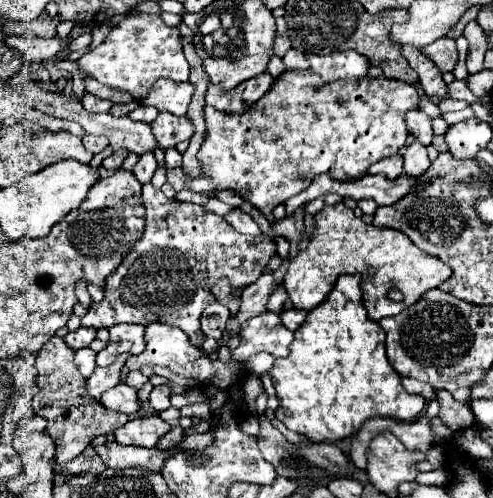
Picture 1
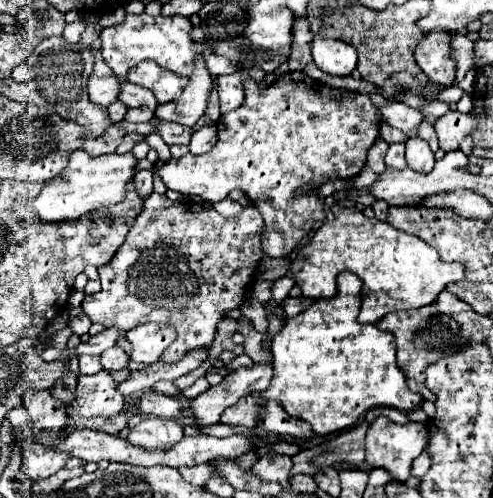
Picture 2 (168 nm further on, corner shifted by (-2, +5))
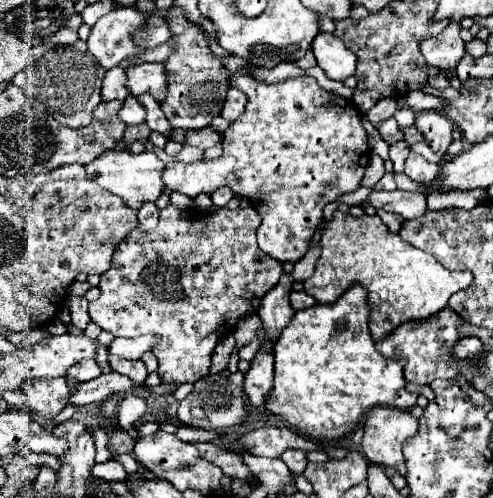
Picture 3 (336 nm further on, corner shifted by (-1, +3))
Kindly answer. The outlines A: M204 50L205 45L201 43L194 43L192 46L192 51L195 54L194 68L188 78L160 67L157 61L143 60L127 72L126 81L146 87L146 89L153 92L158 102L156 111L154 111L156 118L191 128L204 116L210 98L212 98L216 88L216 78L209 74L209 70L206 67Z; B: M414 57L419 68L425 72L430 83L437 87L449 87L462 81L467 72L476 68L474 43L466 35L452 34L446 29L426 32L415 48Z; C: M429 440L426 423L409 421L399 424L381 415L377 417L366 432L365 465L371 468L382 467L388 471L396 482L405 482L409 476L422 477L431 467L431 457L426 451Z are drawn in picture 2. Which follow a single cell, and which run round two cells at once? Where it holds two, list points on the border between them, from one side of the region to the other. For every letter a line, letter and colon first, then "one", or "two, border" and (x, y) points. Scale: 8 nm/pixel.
A: two, border (188, 78), (186, 85), (177, 98), (158, 104)
B: two, border (452, 34), (450, 47), (456, 69), (456, 82)
C: two, border (425, 448), (411, 463), (411, 475)

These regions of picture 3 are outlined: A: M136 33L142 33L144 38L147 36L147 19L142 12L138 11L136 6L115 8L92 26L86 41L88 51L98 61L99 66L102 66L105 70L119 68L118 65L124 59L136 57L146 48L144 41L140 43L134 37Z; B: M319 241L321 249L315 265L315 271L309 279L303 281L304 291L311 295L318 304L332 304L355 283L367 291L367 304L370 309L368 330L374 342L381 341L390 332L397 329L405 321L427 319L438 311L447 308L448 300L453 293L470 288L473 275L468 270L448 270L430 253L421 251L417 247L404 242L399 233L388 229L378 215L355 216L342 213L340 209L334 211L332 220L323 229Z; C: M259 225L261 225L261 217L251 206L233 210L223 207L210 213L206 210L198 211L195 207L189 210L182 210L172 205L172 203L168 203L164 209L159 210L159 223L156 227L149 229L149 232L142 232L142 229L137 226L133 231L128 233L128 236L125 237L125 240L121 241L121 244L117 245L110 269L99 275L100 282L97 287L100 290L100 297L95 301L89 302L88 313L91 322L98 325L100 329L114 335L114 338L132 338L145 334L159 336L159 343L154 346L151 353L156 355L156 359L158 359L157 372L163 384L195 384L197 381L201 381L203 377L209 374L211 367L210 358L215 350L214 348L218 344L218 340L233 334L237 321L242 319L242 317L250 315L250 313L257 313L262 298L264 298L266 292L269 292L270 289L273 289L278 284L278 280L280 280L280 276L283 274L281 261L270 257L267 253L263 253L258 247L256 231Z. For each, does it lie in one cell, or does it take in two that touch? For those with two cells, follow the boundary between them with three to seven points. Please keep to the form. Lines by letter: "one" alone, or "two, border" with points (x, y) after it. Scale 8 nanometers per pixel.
A: one
B: one
C: one

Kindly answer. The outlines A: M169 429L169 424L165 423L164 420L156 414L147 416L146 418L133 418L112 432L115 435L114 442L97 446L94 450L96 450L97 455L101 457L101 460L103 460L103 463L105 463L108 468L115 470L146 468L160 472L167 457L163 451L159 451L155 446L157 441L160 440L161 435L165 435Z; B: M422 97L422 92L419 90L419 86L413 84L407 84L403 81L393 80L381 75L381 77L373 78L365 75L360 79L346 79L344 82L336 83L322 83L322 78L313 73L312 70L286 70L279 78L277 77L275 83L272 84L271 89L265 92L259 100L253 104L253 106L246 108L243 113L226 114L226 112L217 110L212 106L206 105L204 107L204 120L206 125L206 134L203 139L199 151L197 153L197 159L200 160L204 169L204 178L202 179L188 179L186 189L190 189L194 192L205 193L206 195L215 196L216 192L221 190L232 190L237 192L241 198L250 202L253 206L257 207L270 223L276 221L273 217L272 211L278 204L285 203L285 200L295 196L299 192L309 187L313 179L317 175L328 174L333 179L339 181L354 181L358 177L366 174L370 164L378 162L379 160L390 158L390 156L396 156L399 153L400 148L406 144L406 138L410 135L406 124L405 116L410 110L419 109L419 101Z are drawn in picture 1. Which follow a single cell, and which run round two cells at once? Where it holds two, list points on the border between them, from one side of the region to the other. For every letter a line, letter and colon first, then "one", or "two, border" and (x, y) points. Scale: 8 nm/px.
A: two, border (114, 442), (116, 441), (124, 445), (154, 447)
B: one

